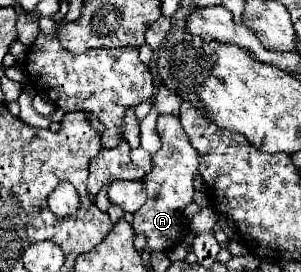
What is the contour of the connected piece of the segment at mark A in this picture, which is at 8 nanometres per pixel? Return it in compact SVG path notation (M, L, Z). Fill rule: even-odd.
M160 115L156 131L162 141L162 149L152 157L152 171L142 179L148 193L148 201L138 213L134 213L134 223L132 223L134 233L146 237L146 247L144 247L146 253L172 249L180 243L182 235L186 235L188 223L184 217L184 209L188 203L192 203L194 197L192 181L198 167L198 151L190 145L188 135L182 131L178 117Z

